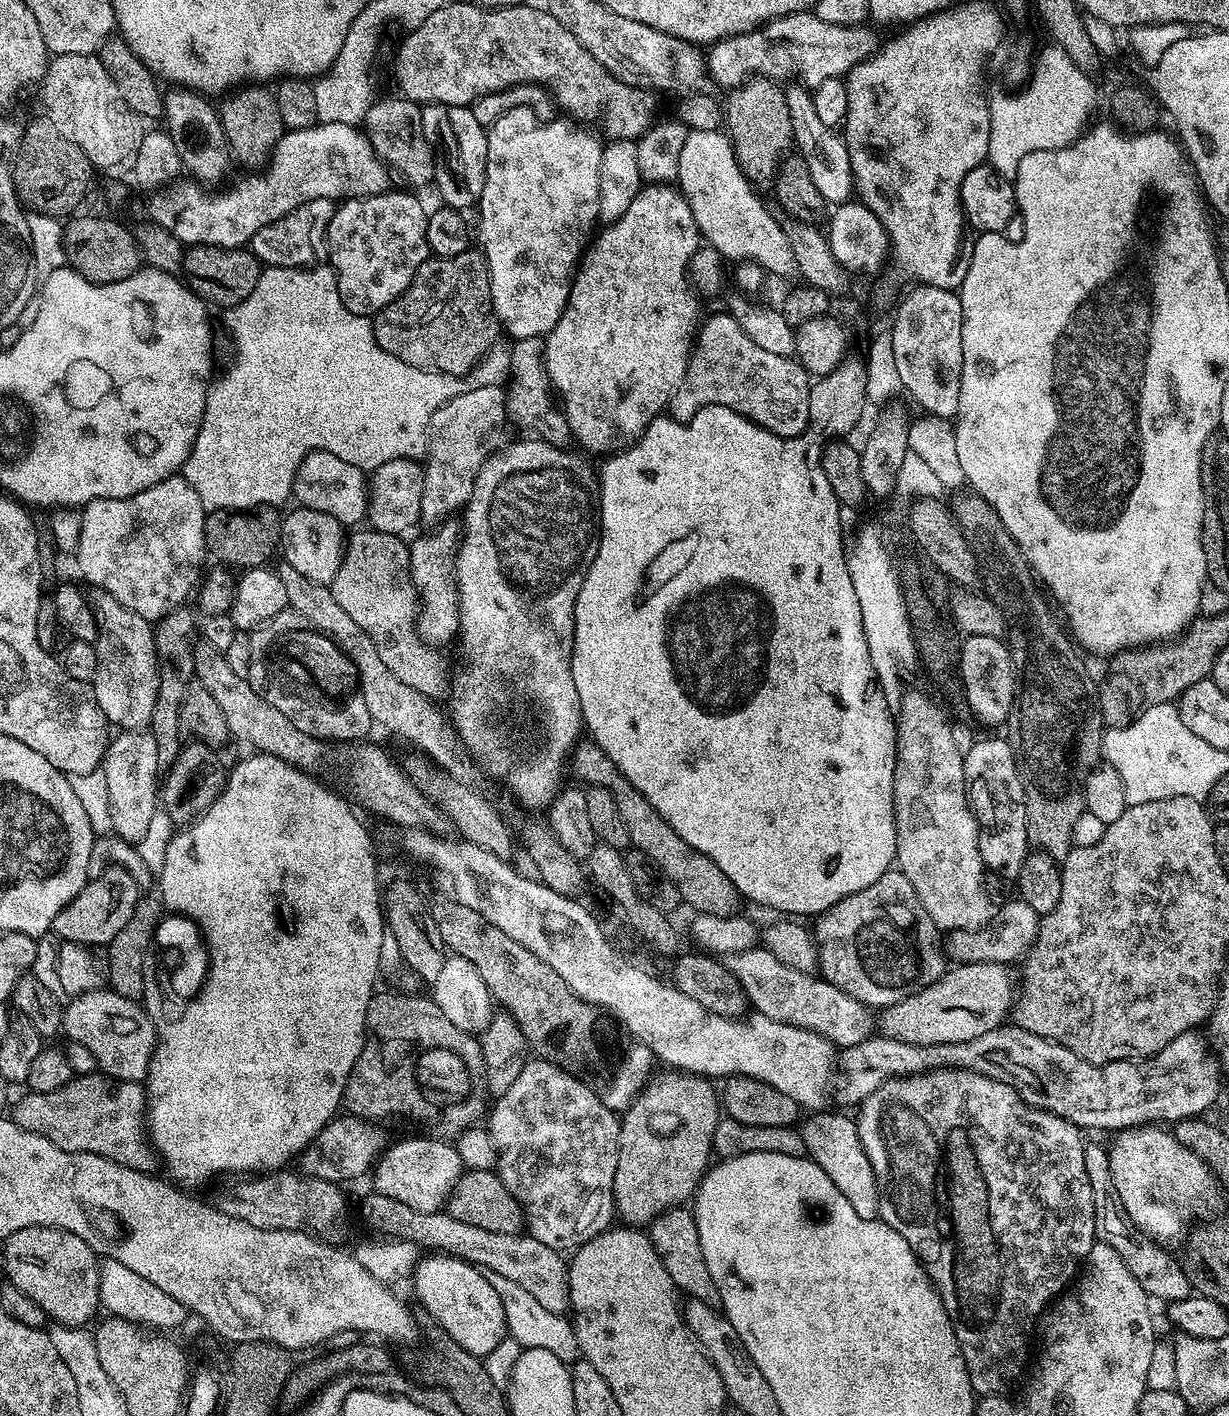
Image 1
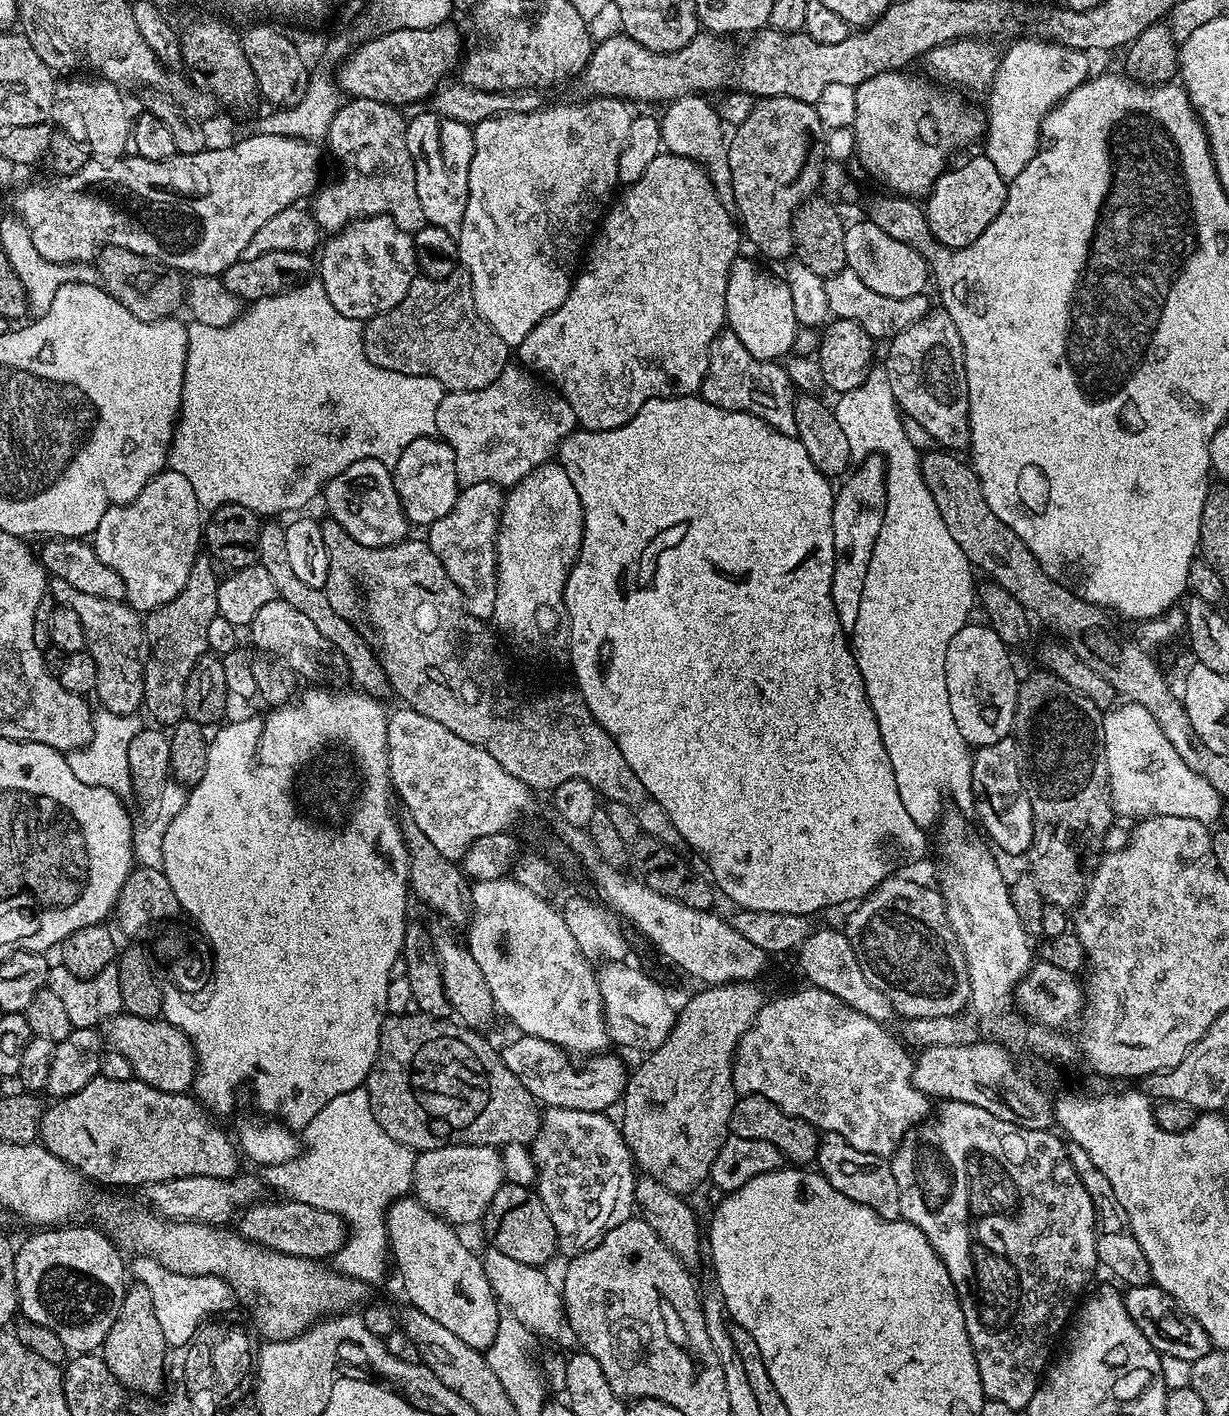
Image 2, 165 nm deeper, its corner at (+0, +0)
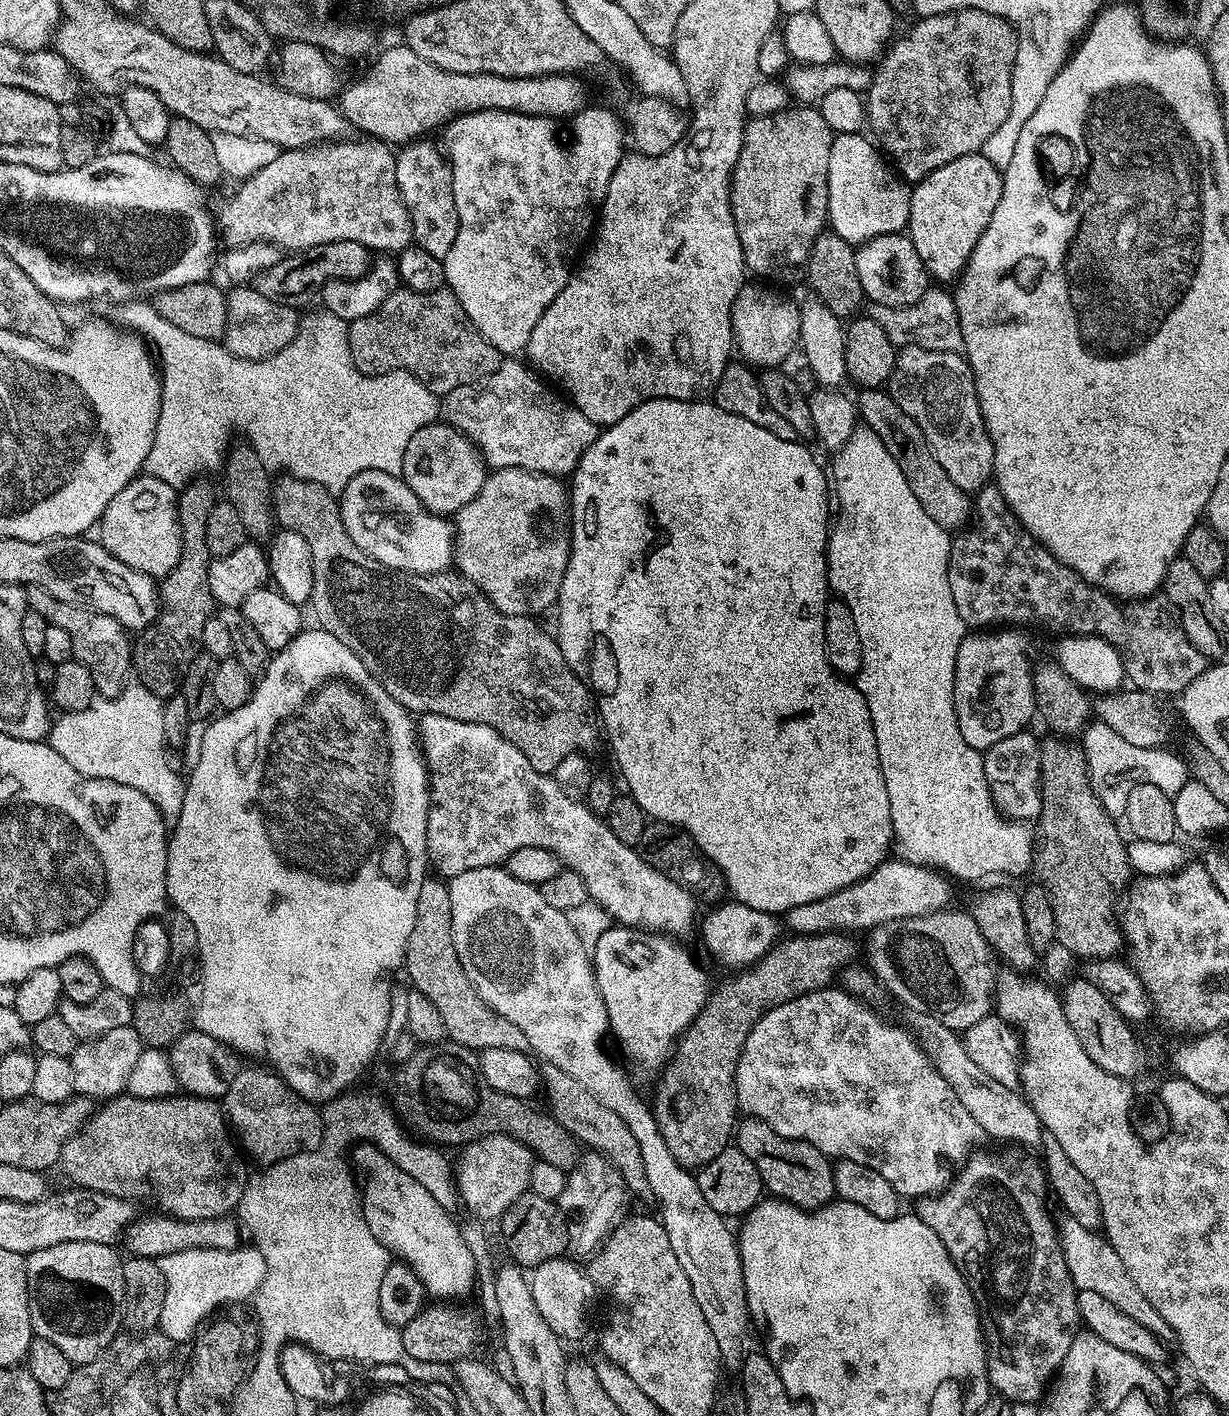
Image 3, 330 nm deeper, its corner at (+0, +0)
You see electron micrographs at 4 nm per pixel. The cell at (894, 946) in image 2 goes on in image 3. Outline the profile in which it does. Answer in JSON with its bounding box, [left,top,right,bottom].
[868,910,998,1030]

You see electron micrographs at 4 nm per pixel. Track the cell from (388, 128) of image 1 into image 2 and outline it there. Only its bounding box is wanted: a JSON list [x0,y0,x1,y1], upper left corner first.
[310,96,424,234]

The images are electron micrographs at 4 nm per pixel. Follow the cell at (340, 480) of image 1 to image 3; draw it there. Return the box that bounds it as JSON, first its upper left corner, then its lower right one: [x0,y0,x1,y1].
[339,470,454,576]

